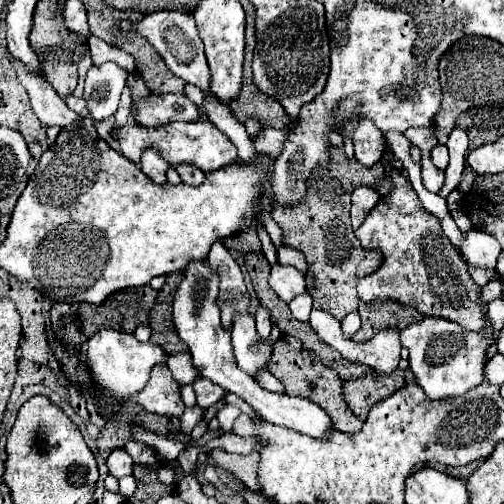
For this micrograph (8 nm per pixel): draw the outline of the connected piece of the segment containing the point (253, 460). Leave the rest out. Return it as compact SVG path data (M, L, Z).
M215 449L211 451L213 459L227 471L231 471L245 487L249 487L251 491L259 491L259 477L257 477L257 465L259 465L259 457L255 453L251 455L231 455L223 449Z

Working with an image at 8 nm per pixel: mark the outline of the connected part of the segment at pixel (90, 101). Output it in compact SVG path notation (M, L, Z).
M103 63L99 67L89 69L83 97L95 121L103 121L115 115L121 91L125 87L125 77L125 69L115 63Z

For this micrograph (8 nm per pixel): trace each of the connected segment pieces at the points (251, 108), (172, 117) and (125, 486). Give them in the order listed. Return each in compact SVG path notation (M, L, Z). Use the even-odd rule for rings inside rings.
M247 35L245 37L245 65L243 65L243 93L239 101L231 105L231 109L239 121L245 121L247 117L259 117L259 121L263 121L263 127L283 129L285 125L291 123L283 105L277 99L263 95L253 85L253 79L249 75L249 59L253 57L253 47L255 47L255 37Z
M149 93L147 97L135 101L133 107L135 121L145 127L159 127L171 121L195 121L199 119L199 109L191 105L187 95L179 93L165 93L155 95Z
M128 475L119 480L118 493L127 500L136 490L136 480L133 475Z

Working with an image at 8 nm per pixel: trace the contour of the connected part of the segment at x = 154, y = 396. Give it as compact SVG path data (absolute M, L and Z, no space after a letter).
M155 365L151 369L149 383L145 389L129 397L131 403L137 403L147 413L159 413L165 417L179 417L185 409L179 393L179 385L173 379L167 365Z

